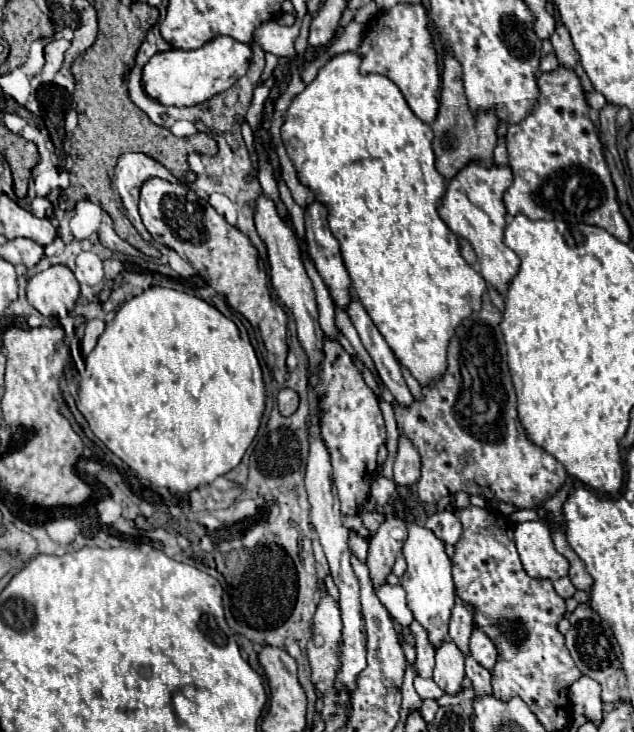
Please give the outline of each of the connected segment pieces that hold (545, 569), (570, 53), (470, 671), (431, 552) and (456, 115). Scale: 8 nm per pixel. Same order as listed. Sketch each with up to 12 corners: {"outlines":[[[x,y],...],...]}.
{"outlines":[[[522,522],[514,542],[532,578],[568,576],[550,526]],[[558,24],[550,40],[558,62],[566,68],[578,64],[568,28]],[[466,658],[474,700],[492,694],[490,672]],[[408,522],[400,578],[414,620],[438,648],[456,602],[450,558]],[[446,56],[436,170],[452,180],[470,162],[494,164],[498,120],[470,116],[458,64]]]}

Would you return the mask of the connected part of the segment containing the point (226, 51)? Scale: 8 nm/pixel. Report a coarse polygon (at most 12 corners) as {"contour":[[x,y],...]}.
{"contour":[[230,36],[168,50],[142,70],[144,92],[194,106],[242,78],[252,50]]}

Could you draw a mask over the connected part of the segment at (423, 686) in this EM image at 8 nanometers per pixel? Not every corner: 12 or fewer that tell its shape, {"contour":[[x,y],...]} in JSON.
{"contour":[[416,676],[414,686],[422,698],[440,698],[444,692],[430,678]]}

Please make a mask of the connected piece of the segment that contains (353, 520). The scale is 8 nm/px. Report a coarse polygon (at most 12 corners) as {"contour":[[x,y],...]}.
{"contour":[[342,514],[342,524],[350,534],[368,540],[370,530],[358,514]]}

